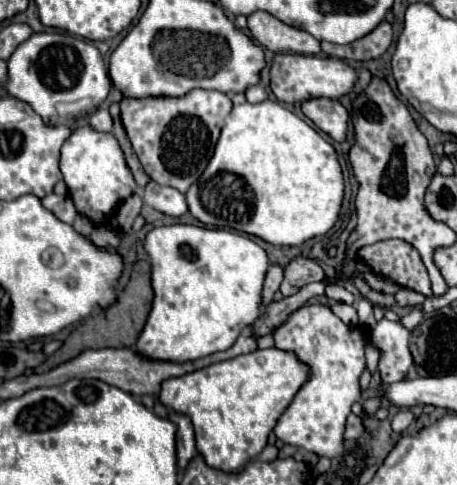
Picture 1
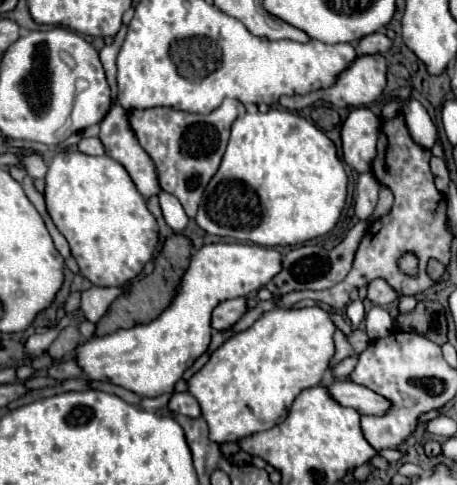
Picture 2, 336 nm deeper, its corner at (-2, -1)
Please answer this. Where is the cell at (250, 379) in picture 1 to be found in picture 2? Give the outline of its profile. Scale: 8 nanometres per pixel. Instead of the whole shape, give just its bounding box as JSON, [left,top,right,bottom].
[187,306,335,444]

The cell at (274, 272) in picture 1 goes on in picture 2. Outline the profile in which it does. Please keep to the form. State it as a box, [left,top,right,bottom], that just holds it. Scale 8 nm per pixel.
[211,298,247,330]

